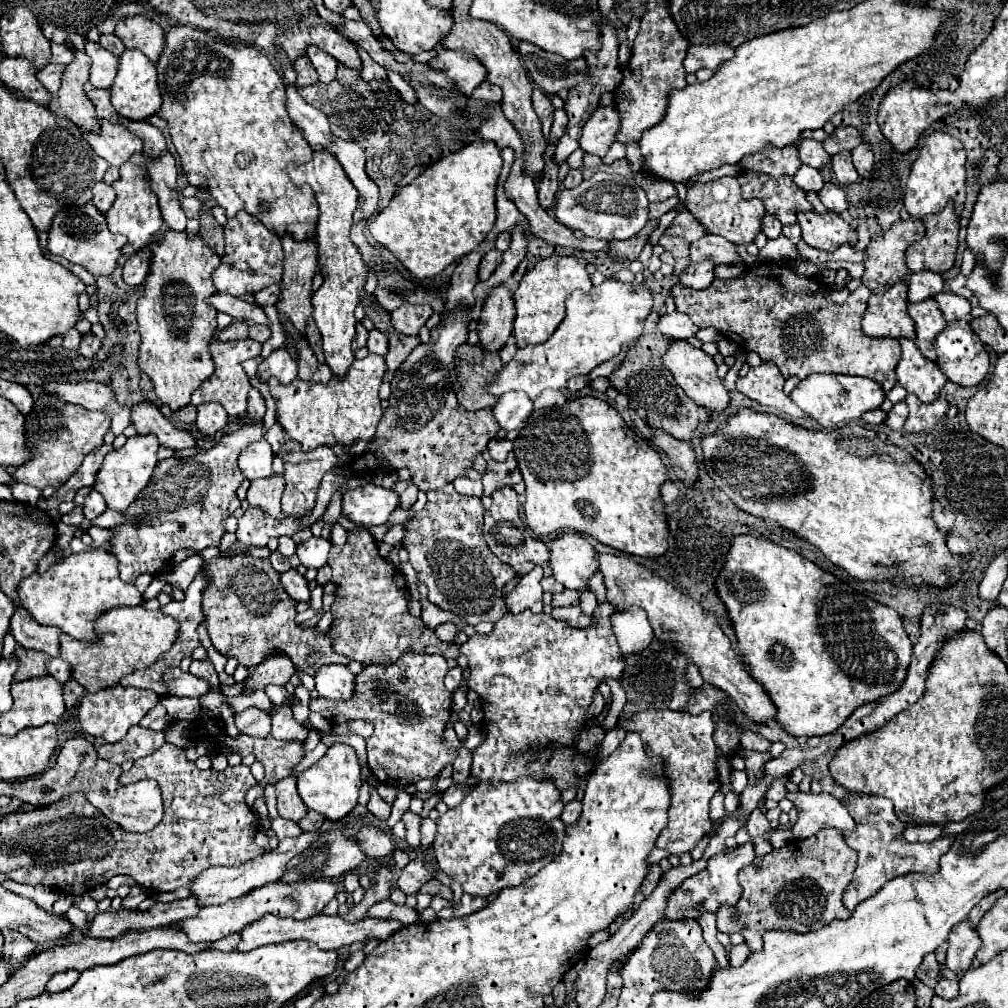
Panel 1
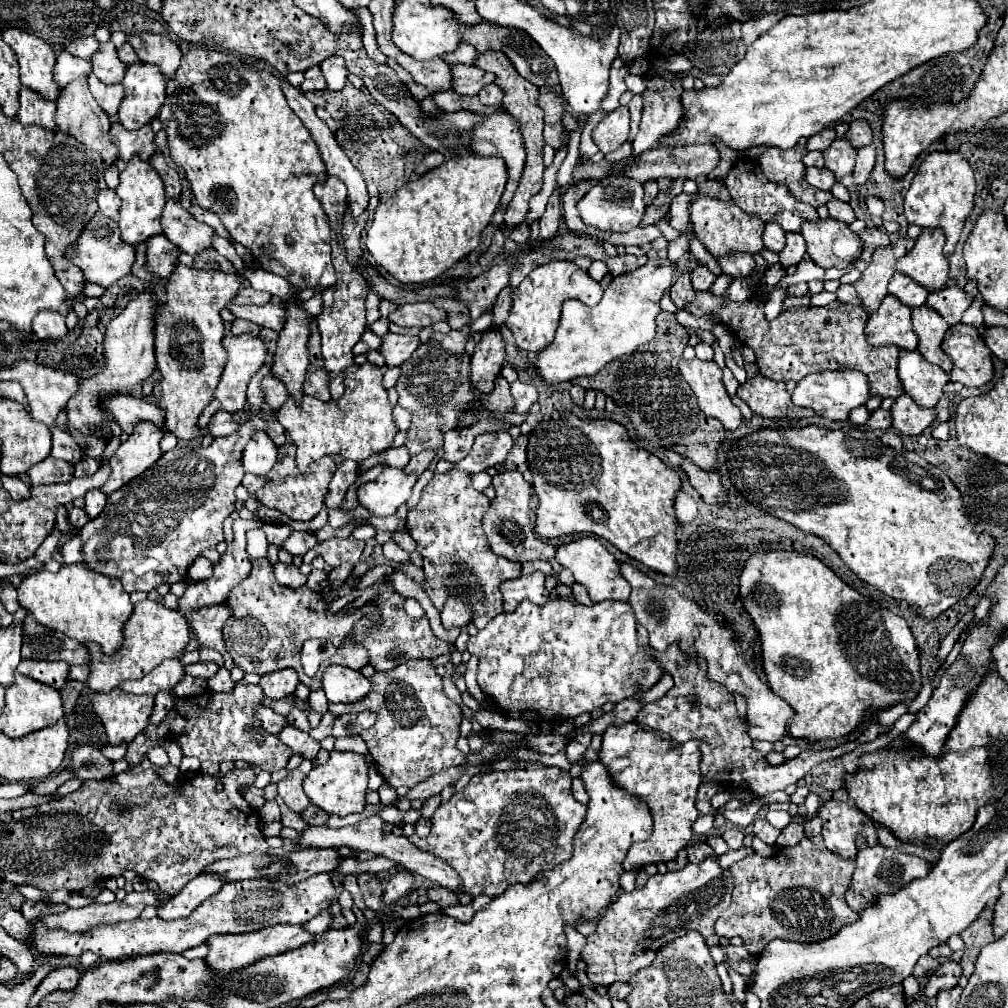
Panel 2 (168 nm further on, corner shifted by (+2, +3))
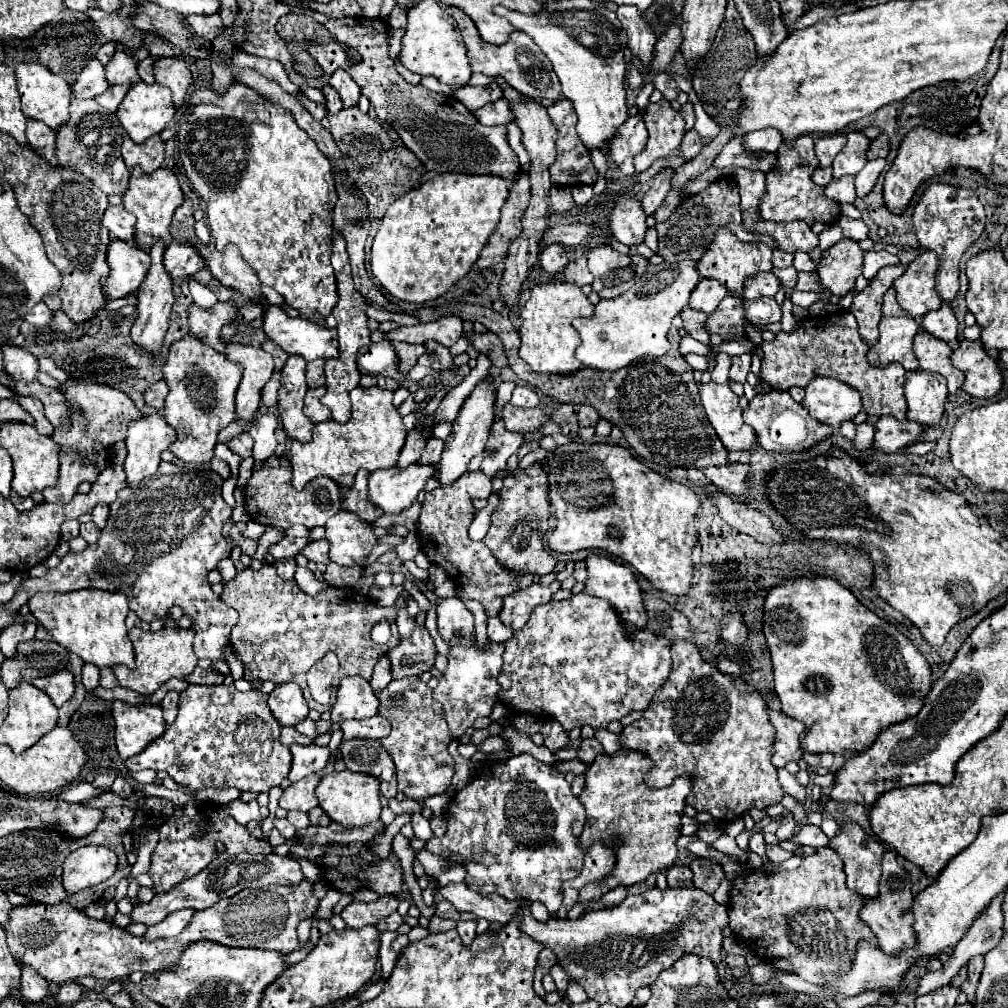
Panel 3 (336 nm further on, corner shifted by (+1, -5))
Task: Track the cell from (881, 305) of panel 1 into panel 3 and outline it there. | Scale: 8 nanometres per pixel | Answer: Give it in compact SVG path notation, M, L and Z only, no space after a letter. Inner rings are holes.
M911 316L881 318L879 340L867 352L867 360L873 366L885 366L889 362L903 364L905 370L917 370L917 358L913 354L913 338L919 332L919 324Z

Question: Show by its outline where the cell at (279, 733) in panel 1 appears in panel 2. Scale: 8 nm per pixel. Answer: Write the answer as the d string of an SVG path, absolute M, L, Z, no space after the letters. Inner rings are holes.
M292 724L286 726L286 728L278 734L278 738L280 738L294 754L300 754L300 756L306 758L306 760L314 760L316 754L320 752L320 744L314 742L306 732L298 730L298 728L292 726Z

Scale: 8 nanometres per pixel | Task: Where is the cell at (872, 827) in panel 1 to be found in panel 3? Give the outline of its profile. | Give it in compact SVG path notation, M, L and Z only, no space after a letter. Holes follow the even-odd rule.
M883 856L881 860L881 878L879 878L879 896L865 898L863 908L859 910L859 918L871 928L871 932L877 936L879 946L887 954L899 954L903 948L911 948L915 944L915 932L911 928L911 904L913 904L913 892L911 892L911 878L909 872L899 866L897 856Z

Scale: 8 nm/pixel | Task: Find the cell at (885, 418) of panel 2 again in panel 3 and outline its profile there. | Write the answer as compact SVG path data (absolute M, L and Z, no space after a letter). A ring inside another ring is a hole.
M863 422L857 426L857 436L855 436L855 448L857 450L865 450L873 444L873 438L875 438L875 426L869 424L869 422Z

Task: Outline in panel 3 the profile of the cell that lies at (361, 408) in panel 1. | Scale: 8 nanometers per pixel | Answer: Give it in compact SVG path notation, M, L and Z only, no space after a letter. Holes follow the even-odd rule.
M357 386L351 390L353 414L345 424L327 420L313 424L313 438L309 444L291 442L291 464L293 464L293 486L301 490L309 480L317 476L329 476L341 486L351 486L359 468L375 472L379 468L391 468L397 464L399 452L405 444L405 424L391 404L393 392L387 388Z

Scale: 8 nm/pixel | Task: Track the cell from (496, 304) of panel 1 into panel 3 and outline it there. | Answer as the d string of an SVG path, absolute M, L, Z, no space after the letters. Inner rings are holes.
M487 376L483 382L479 382L475 386L475 390L463 402L463 406L453 422L453 430L445 440L445 450L443 450L443 456L439 462L439 472L437 472L437 478L441 480L441 484L451 484L461 474L465 474L469 460L483 452L493 422L495 422L495 382L491 380L491 376Z

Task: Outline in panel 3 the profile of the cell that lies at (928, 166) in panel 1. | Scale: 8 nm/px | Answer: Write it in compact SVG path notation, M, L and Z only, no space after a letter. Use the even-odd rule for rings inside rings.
M933 180L913 210L913 226L917 240L923 248L939 254L939 270L935 274L939 296L949 302L959 292L959 262L965 250L981 236L985 226L985 210L979 202L977 194L969 188L959 188L945 184L941 180Z

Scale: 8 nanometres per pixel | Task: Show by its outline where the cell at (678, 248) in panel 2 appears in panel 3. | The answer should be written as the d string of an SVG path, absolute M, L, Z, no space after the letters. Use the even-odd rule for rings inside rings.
M719 178L711 182L703 192L697 192L689 198L685 198L675 212L669 216L667 222L657 224L655 230L659 234L659 254L667 262L679 262L679 260L699 260L703 252L707 250L707 244L711 244L713 234L719 226L727 226L733 234L737 234L743 242L765 242L771 248L777 248L777 244L769 236L751 234L743 228L741 216L739 216L739 190L735 188L735 180L731 178Z

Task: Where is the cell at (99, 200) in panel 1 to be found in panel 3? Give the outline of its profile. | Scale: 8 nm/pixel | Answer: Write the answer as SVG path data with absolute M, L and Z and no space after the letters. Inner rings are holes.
M123 204L119 206L107 206L107 210L103 212L103 226L109 230L109 234L113 238L131 242L133 238L133 226L135 226L135 216L129 214Z

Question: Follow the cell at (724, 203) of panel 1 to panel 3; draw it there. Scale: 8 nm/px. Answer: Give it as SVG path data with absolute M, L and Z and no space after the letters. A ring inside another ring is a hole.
M717 228L717 230L719 232L715 232L713 242L709 244L705 254L697 262L697 270L705 278L719 280L725 288L729 288L729 292L741 294L743 280L747 276L753 276L757 272L769 272L773 268L773 264L771 264L771 248L767 244L763 244L763 242L761 244L759 242L741 242L727 228Z

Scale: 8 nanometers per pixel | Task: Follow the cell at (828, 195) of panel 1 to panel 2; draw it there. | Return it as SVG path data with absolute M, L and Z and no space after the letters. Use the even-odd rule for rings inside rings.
M832 198L832 200L830 200L826 206L828 206L830 216L832 216L834 220L840 220L840 222L846 222L846 224L852 224L852 222L856 220L854 210L850 208L850 204L846 204L846 202L842 202L842 200Z

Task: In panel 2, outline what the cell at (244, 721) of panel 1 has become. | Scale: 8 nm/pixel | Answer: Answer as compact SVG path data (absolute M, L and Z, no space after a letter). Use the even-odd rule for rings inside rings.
M260 706L260 708L256 710L256 716L262 720L264 730L270 732L270 734L276 734L276 736L278 736L278 732L282 732L282 728L288 724L288 720L286 720L284 716L276 714L272 708L266 708L266 706Z

